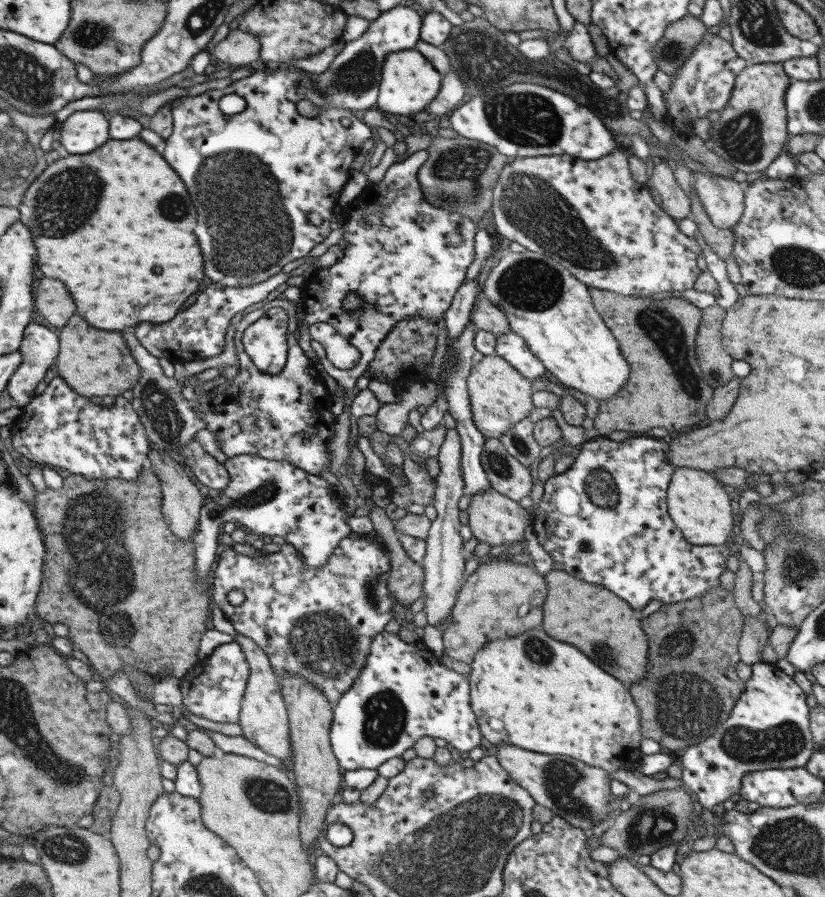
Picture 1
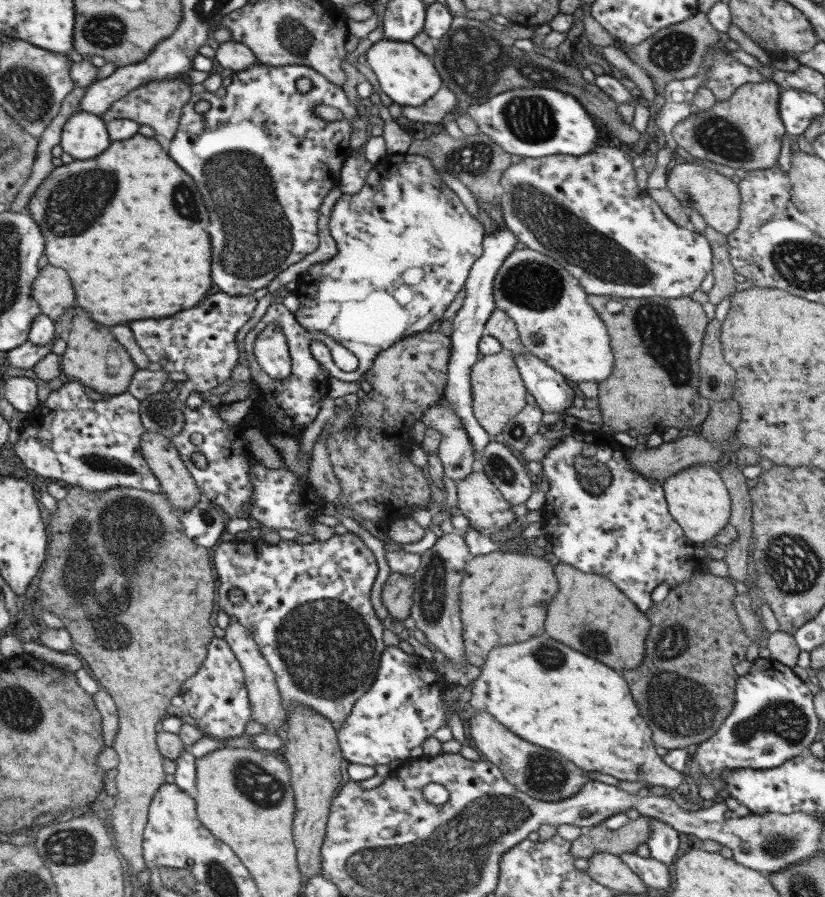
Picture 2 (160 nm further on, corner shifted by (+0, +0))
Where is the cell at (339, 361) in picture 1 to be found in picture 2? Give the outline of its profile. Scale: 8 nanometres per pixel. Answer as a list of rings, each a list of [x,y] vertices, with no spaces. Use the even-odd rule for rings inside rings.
[[[271,303],[265,313],[260,318],[258,327],[267,326],[268,324],[277,324],[280,326],[281,332],[285,337],[288,353],[290,356],[290,373],[281,380],[269,379],[262,374],[255,365],[254,354],[252,353],[253,341],[257,328],[251,328],[243,339],[243,350],[246,354],[246,360],[248,369],[250,370],[250,381],[255,380],[257,388],[263,388],[258,390],[259,396],[265,400],[270,406],[268,412],[263,412],[263,415],[271,417],[273,424],[268,432],[271,434],[265,434],[268,437],[270,435],[283,435],[283,436],[295,436],[301,434],[303,429],[309,424],[317,414],[321,400],[327,394],[327,380],[328,377],[323,373],[323,370],[319,368],[319,363],[313,359],[311,352],[309,351],[309,344],[311,340],[318,340],[321,344],[325,344],[329,349],[332,361],[343,372],[353,372],[357,368],[358,360],[347,350],[343,348],[336,340],[333,340],[330,336],[325,336],[322,332],[309,332],[306,331],[295,320],[293,313],[282,303]]]

